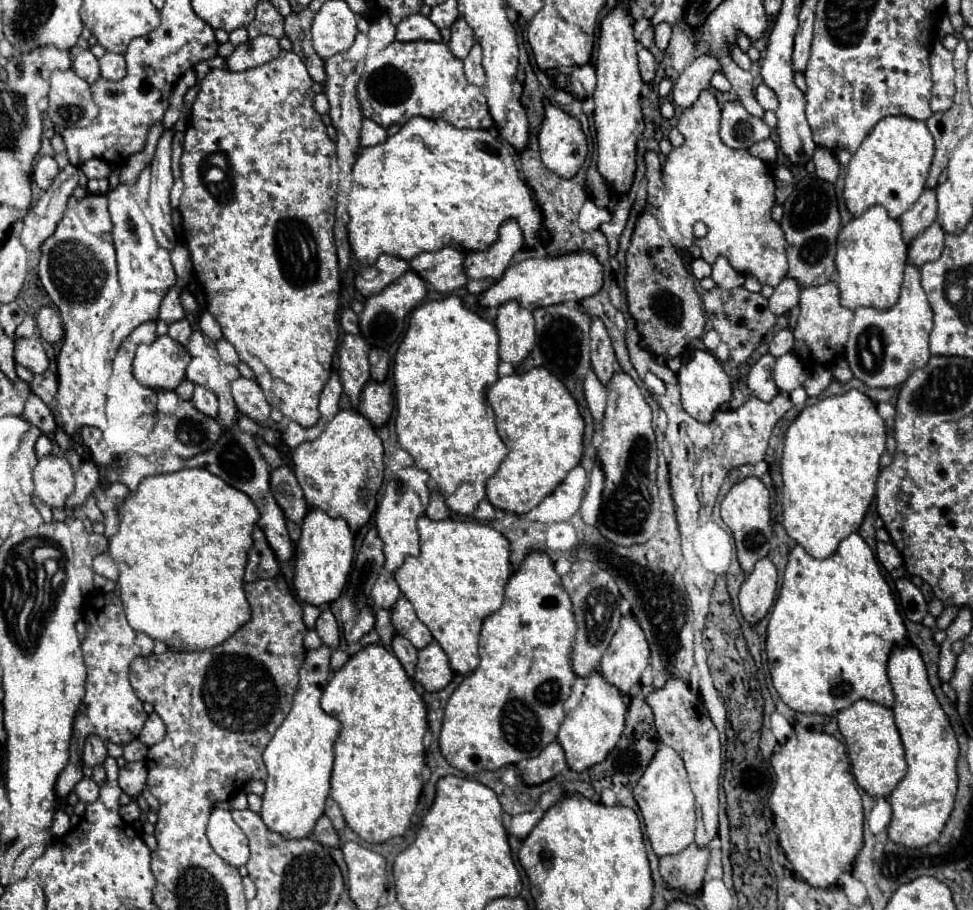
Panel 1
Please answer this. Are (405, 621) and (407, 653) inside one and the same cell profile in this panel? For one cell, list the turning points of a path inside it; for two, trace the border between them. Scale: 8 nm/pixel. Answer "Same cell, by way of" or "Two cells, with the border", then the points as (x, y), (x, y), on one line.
Two cells, with the border (398, 635), (407, 638), (418, 649)

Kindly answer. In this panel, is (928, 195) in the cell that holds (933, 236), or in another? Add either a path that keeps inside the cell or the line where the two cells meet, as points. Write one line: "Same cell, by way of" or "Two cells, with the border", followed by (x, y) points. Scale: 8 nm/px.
Two cells, with the border (908, 245), (936, 221)

